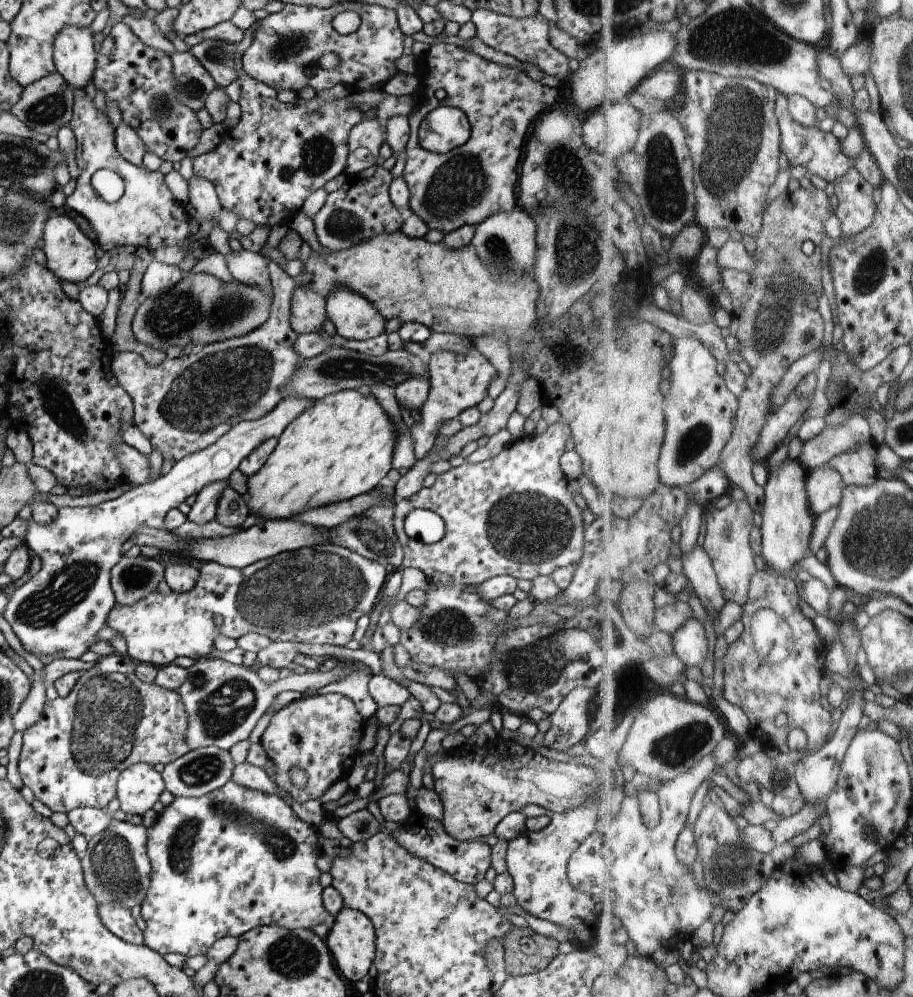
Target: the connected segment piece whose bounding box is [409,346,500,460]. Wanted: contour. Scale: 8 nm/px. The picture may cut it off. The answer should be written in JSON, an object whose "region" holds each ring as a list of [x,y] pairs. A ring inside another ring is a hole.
{"region":[[[469,346],[466,352],[460,354],[436,351],[430,355],[428,364],[429,395],[420,410],[422,420],[409,430],[413,438],[417,460],[433,448],[439,426],[447,420],[456,419],[463,410],[476,407],[487,395],[492,380],[500,376],[494,366],[475,346]]]}

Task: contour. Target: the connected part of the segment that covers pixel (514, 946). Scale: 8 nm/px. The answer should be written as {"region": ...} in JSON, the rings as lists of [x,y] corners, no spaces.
{"region":[[[513,926],[502,939],[506,972],[512,977],[540,972],[558,954],[558,943],[530,927]]]}

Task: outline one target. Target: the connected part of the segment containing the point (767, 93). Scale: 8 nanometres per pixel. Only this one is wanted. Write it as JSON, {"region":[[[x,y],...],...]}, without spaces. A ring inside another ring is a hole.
{"region":[[[707,70],[687,71],[684,80],[686,104],[676,110],[676,116],[687,128],[698,168],[697,223],[708,232],[737,230],[757,240],[765,227],[767,200],[782,170],[780,158],[785,149],[777,113],[782,92],[750,77],[725,77]]]}

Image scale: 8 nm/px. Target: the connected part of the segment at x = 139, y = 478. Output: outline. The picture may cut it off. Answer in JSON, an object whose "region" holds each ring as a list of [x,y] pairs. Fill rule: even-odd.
{"region":[[[123,440],[118,441],[115,448],[117,459],[125,473],[125,480],[132,485],[148,483],[149,458]]]}

